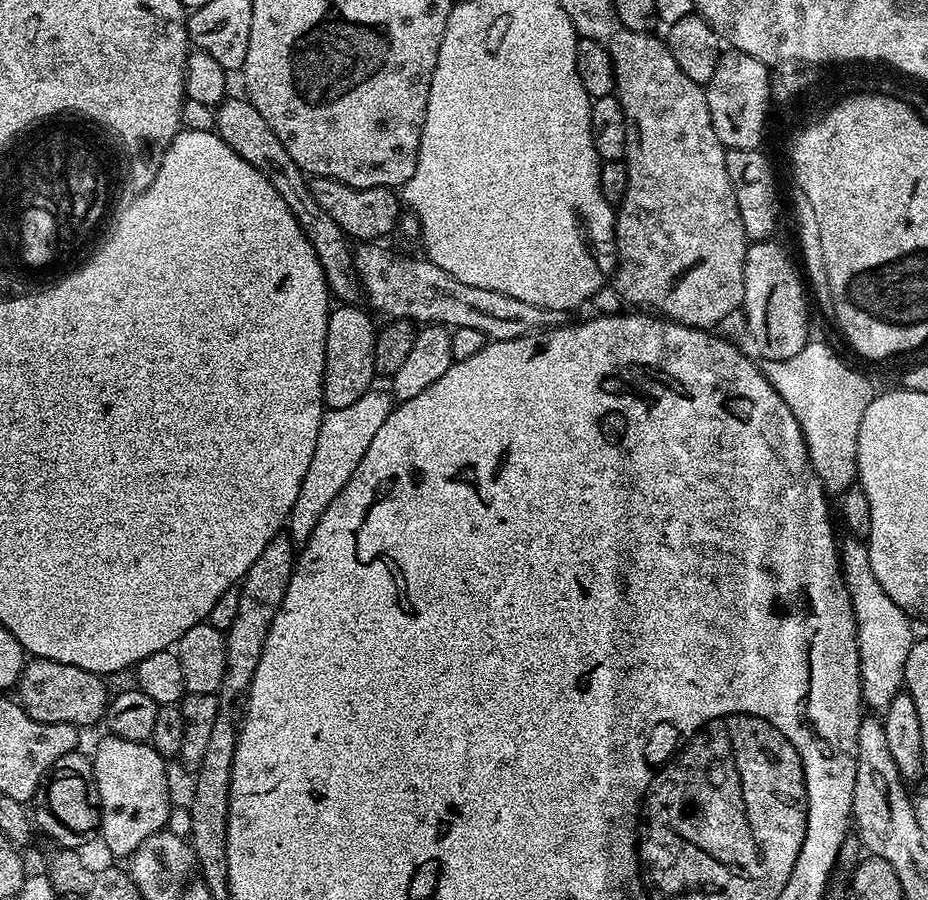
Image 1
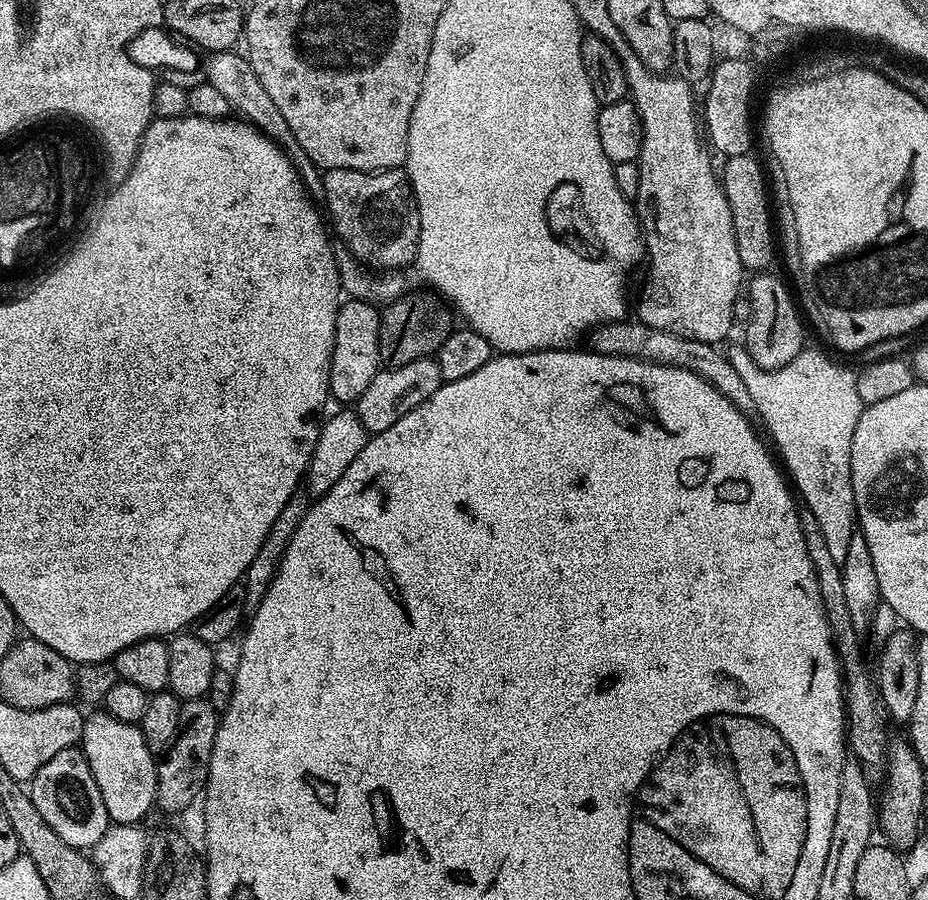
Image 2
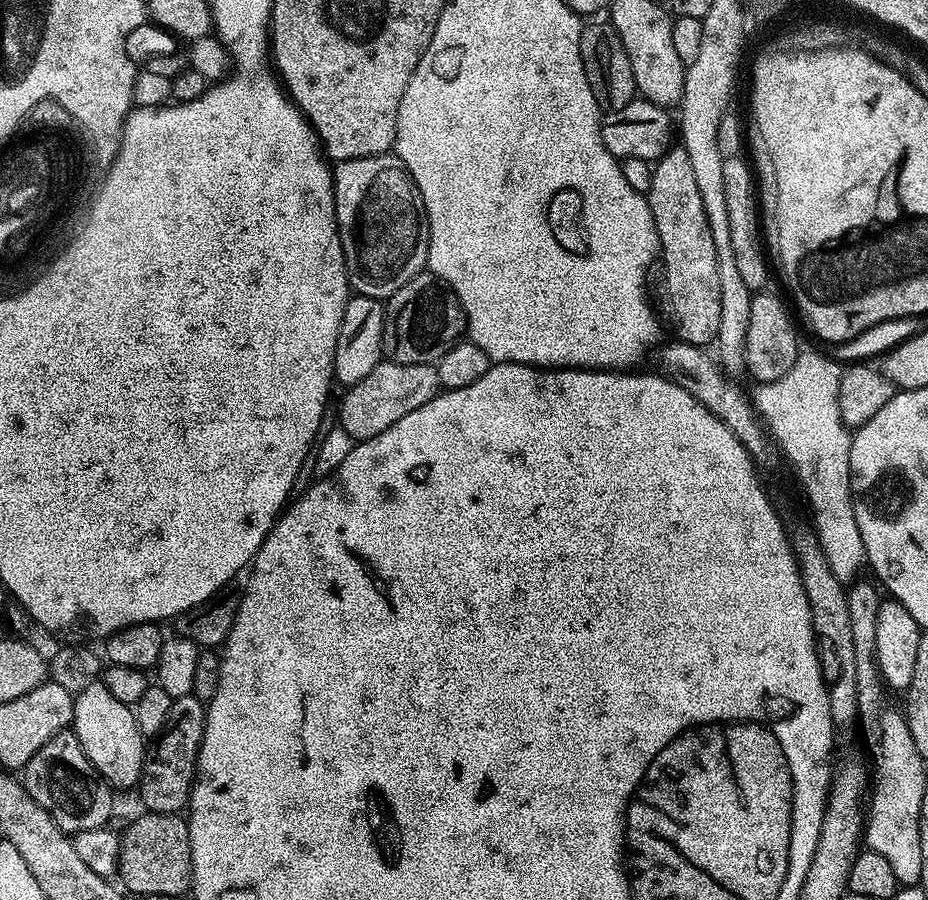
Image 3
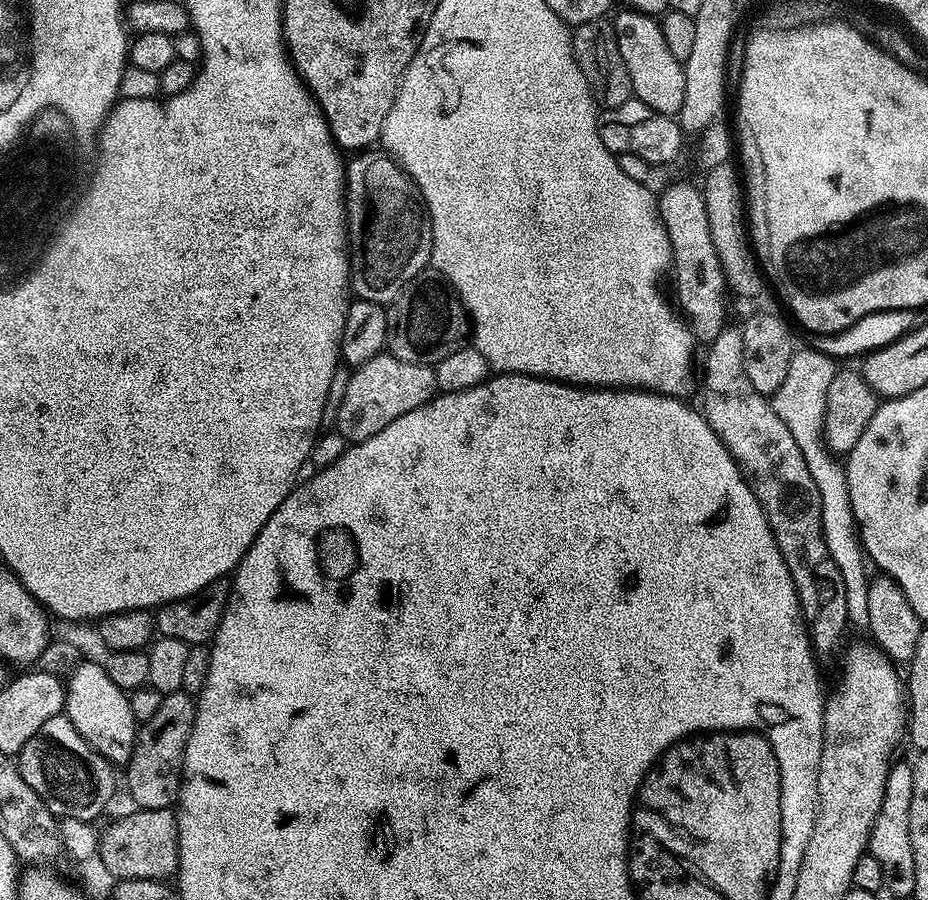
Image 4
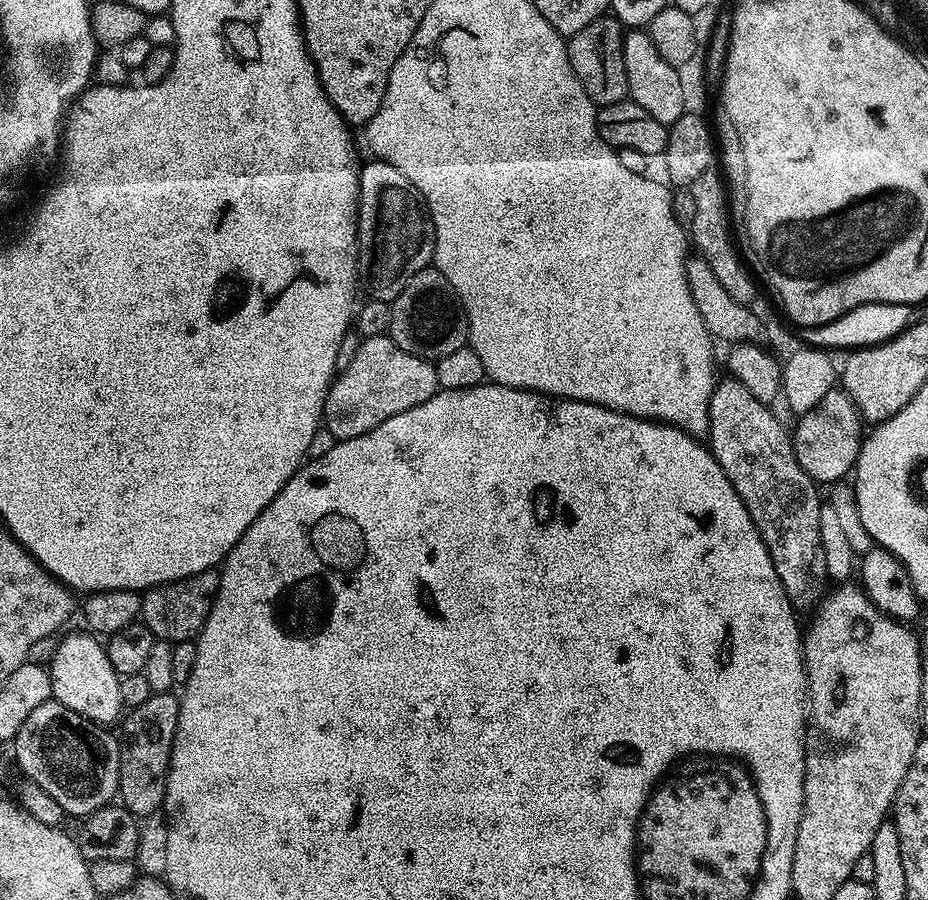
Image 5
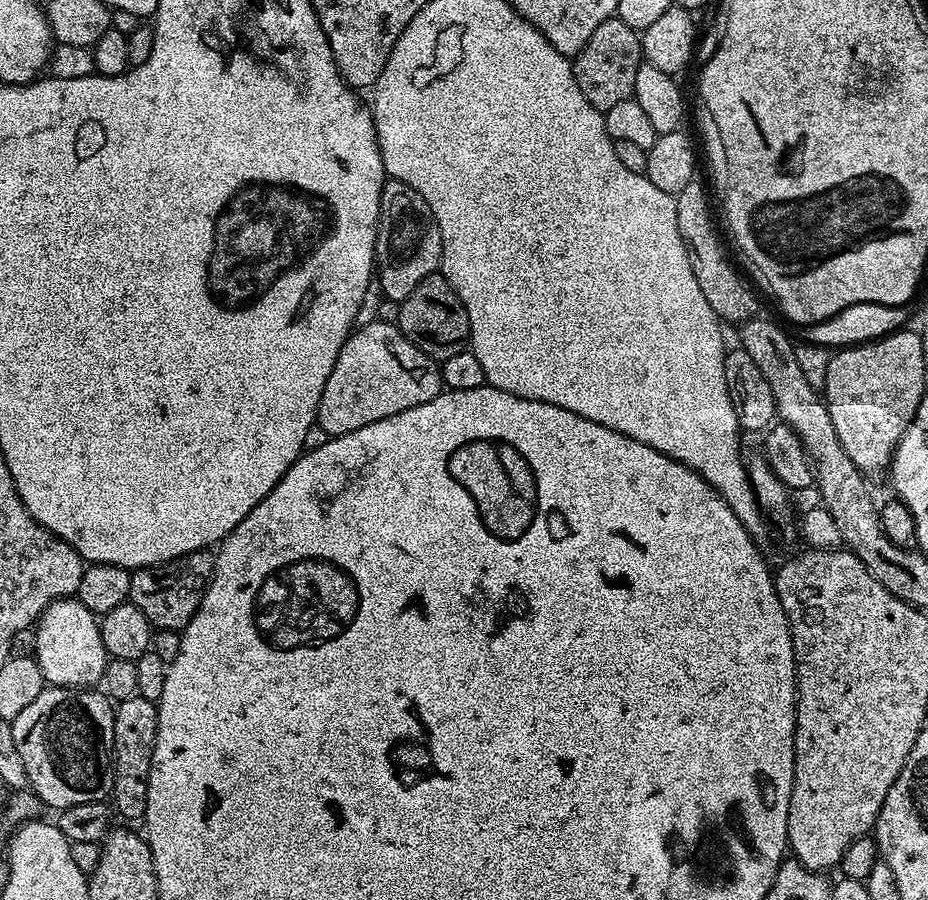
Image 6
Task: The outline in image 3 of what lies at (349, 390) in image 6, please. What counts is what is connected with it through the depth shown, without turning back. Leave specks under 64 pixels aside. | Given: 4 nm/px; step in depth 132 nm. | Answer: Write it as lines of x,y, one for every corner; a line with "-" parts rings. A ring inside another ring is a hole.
382,362
374,366
362,382
351,385
345,391
348,393
340,404
339,427
344,428
356,442
374,438
374,434
382,434
382,430
394,426
394,422
410,414
410,410
418,410
418,406
430,402
439,391
440,379
433,365

